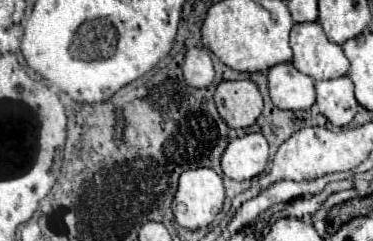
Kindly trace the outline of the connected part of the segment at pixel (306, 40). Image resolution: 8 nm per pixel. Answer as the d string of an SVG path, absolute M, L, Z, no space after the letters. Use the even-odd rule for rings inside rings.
M296 23L290 33L294 67L312 79L336 79L348 73L348 59L340 45L330 43L318 23Z

